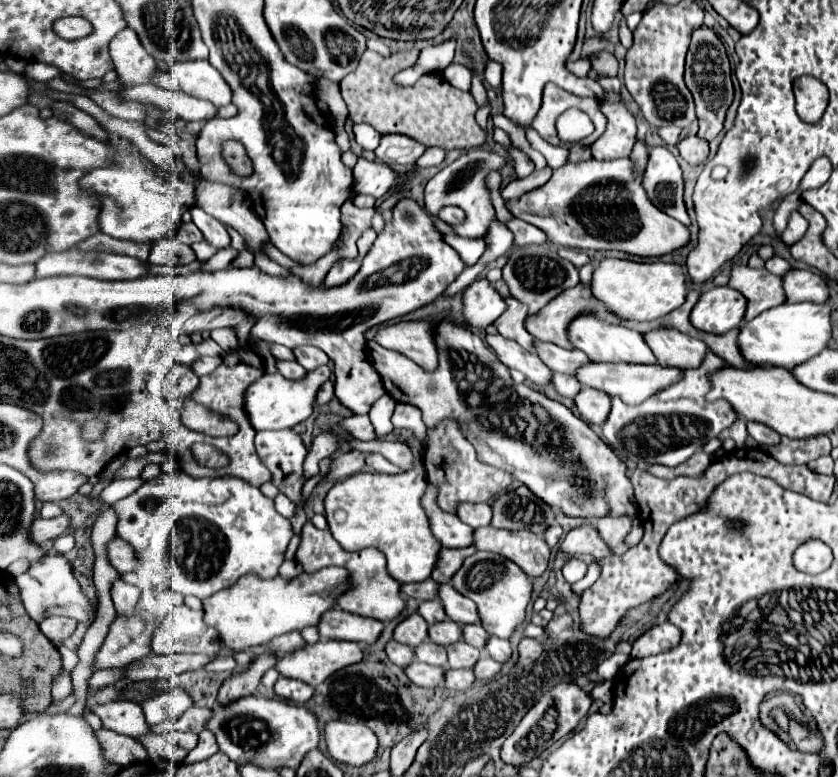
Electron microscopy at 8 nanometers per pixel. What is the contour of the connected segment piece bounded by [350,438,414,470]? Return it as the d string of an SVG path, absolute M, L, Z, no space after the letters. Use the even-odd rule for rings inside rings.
M356 438L350 440L352 448L364 450L364 452L380 452L384 454L394 466L398 466L400 470L408 470L414 466L414 452L408 444L400 442L400 440L372 440L372 442L360 442Z

